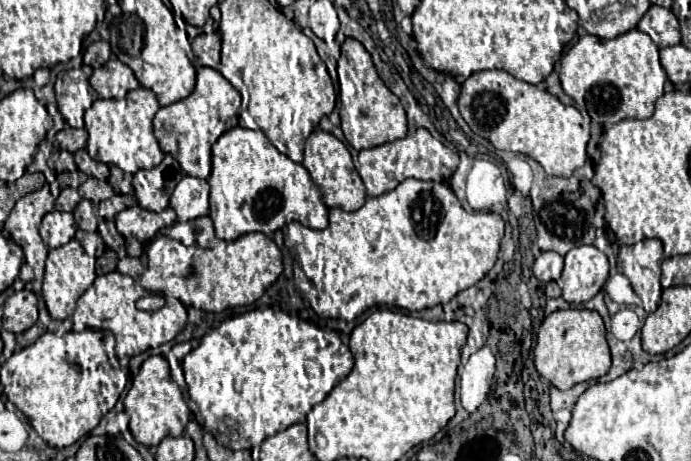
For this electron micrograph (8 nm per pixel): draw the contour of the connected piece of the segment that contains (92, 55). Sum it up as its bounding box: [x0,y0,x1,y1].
[83,40,111,68]

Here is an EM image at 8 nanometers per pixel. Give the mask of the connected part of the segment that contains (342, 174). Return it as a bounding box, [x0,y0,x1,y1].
[303,130,365,212]

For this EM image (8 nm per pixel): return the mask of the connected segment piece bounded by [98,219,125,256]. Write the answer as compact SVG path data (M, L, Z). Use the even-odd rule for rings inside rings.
M102 220L98 225L98 232L109 248L113 248L119 256L125 256L125 239L117 231L114 221Z

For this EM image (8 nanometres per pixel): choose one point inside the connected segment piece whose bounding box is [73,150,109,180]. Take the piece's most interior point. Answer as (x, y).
(86, 164)

